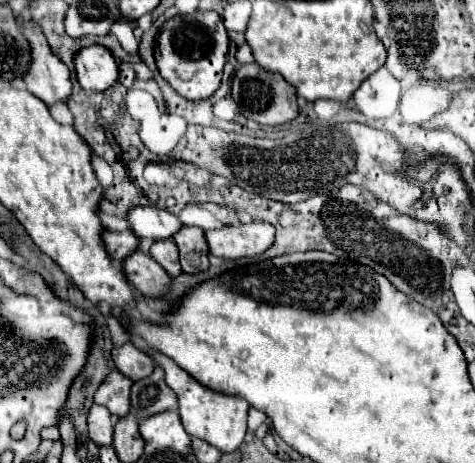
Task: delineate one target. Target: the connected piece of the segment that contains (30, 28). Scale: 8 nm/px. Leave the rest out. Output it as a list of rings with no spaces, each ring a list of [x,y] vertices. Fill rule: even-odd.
[[[25,21],[23,31],[31,41],[31,69],[25,77],[27,89],[47,105],[67,103],[73,87],[67,65],[51,53],[37,23]]]

